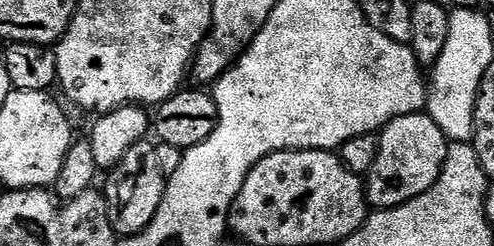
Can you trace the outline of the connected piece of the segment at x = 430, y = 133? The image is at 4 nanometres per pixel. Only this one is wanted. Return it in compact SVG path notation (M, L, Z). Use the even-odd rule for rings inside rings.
M426 114L398 118L378 133L379 149L365 177L368 205L375 210L399 208L424 196L445 171L449 141Z

